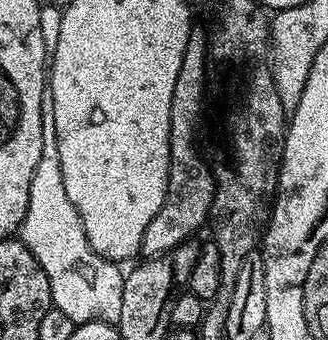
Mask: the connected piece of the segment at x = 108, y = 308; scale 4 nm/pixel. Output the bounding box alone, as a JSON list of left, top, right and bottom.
[17,111,125,323]

